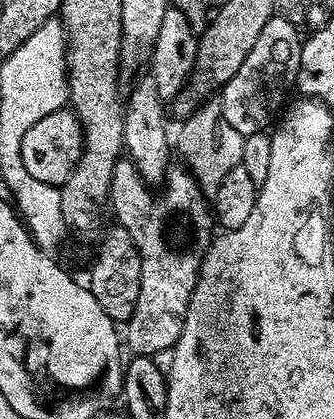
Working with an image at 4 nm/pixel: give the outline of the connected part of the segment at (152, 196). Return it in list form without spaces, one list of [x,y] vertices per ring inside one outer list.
[[[123,156],[113,168],[112,182],[108,188],[109,209],[111,208],[115,213],[114,221],[129,232],[129,238],[136,245],[141,264],[140,292],[137,297],[136,310],[125,323],[125,329],[127,329],[127,334],[125,330],[125,346],[126,349],[127,346],[131,349],[132,355],[152,356],[174,347],[187,319],[191,297],[199,279],[199,269],[203,267],[207,250],[213,241],[213,233],[211,234],[213,210],[209,205],[209,200],[201,192],[190,170],[175,169],[168,169],[161,188],[154,190],[144,182],[130,157]]]

